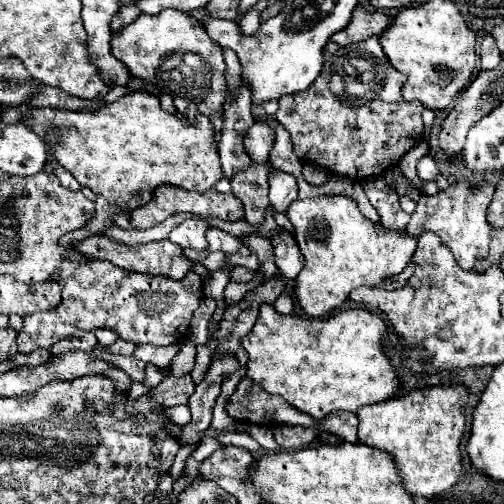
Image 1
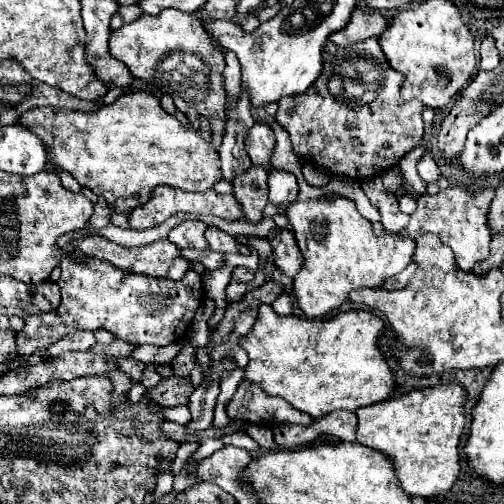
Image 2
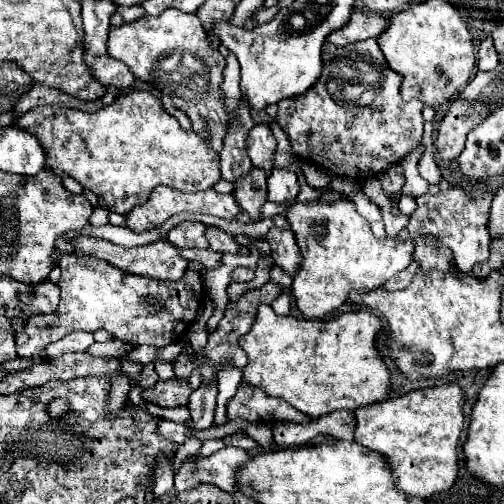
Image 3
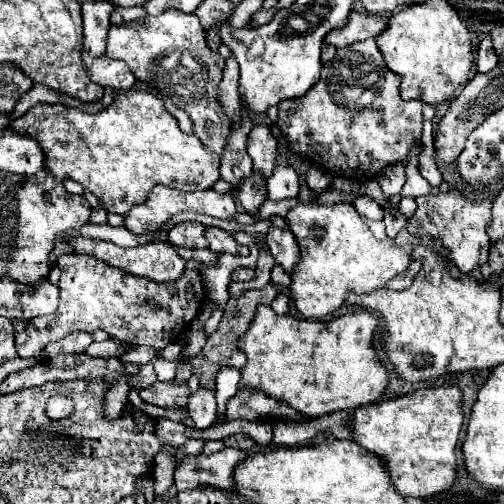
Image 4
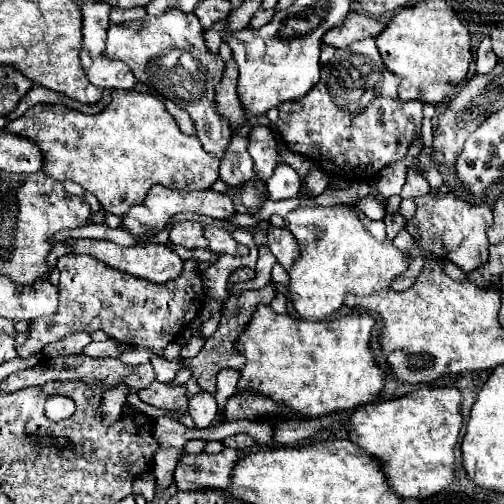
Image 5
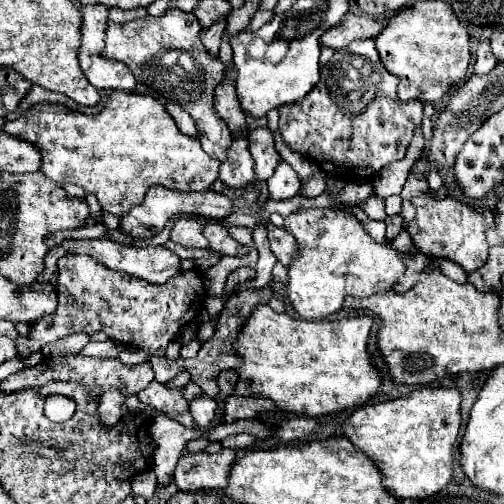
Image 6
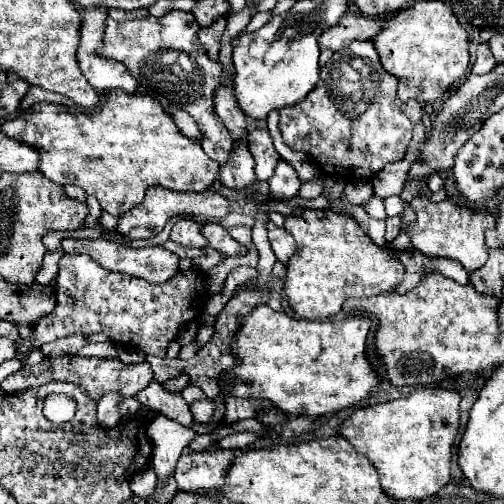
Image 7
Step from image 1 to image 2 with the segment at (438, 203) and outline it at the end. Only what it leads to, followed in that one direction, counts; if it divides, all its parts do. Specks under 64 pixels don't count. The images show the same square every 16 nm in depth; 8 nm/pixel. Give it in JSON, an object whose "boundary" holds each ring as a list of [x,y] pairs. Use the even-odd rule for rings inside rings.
{"boundary":[[[454,184],[436,196],[420,196],[416,212],[408,224],[410,234],[424,234],[434,232],[442,244],[452,248],[456,264],[462,270],[472,270],[472,266],[484,258],[488,258],[488,244],[490,244],[490,224],[488,224],[488,206],[492,202],[494,188],[484,186],[478,192],[472,192],[466,184]]]}

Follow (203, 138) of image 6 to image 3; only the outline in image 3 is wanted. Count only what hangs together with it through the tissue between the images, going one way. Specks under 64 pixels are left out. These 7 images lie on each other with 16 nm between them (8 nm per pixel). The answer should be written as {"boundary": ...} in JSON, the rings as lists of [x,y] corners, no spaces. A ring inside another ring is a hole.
{"boundary":[[[168,8],[158,16],[142,16],[130,24],[112,28],[108,38],[108,54],[122,60],[134,78],[152,84],[162,94],[168,94],[174,100],[174,106],[188,114],[194,130],[202,128],[204,118],[210,124],[210,148],[220,152],[228,122],[228,118],[224,118],[224,92],[220,86],[224,80],[222,70],[226,62],[220,50],[212,48],[198,16]]]}

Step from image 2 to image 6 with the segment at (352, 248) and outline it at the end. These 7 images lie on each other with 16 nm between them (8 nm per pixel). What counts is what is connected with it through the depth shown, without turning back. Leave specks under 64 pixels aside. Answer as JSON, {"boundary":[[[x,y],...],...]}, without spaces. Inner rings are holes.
{"boundary":[[[346,206],[298,208],[296,212],[292,212],[284,218],[284,228],[298,242],[298,256],[290,264],[290,270],[288,270],[286,296],[292,302],[294,310],[300,314],[300,318],[304,318],[304,320],[324,320],[326,316],[338,312],[348,294],[372,296],[380,290],[390,290],[392,284],[398,282],[406,272],[406,262],[404,262],[406,252],[400,252],[398,248],[394,248],[390,240],[384,240],[382,244],[378,244],[364,230],[364,224],[356,218],[356,214]]]}

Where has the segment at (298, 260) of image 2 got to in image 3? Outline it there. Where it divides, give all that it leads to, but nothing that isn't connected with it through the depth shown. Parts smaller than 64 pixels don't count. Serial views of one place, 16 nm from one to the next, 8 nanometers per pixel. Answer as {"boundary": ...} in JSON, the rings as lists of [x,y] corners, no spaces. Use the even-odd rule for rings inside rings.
{"boundary":[[[272,228],[266,238],[268,238],[272,252],[274,252],[274,256],[272,256],[274,264],[280,266],[288,276],[294,276],[296,268],[300,266],[302,254],[300,254],[300,248],[298,248],[292,232],[282,230],[282,228]]]}

